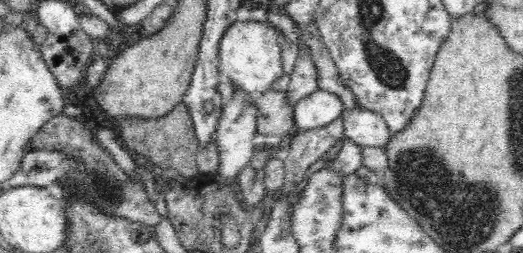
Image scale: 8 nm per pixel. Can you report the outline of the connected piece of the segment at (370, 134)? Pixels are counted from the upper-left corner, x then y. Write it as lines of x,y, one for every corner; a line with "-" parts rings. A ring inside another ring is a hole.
358,106
342,114
344,138
362,147
386,147
392,134
377,112

